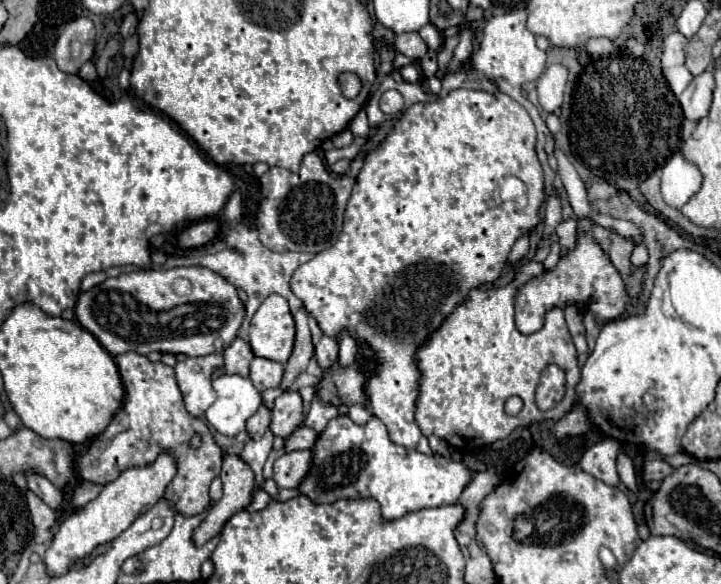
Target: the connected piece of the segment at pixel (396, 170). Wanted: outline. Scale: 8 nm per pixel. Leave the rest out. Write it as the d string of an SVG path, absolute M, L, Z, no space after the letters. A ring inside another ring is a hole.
M457 89L451 91L447 97L439 97L435 101L427 101L427 103L417 103L413 107L409 107L407 111L403 111L403 115L395 121L393 129L385 135L385 139L367 153L365 163L357 175L357 183L353 187L351 199L347 203L345 209L345 221L343 221L343 231L339 241L325 249L323 253L317 253L311 261L303 263L301 267L297 267L297 271L291 277L291 291L303 301L305 309L309 315L313 315L319 323L319 327L323 329L325 335L337 337L339 329L345 327L349 329L351 337L357 343L367 343L379 359L377 371L373 373L373 377L367 381L367 395L369 395L369 405L375 417L379 417L387 431L389 437L393 439L393 443L401 445L401 447L409 447L415 449L419 439L421 439L421 429L415 423L415 401L417 401L417 389L419 389L419 369L415 363L415 351L417 347L425 341L425 337L429 333L433 333L447 315L453 313L453 309L463 303L469 295L469 289L475 289L483 283L491 283L499 277L501 269L507 263L507 255L513 247L513 243L529 233L529 229L533 229L541 219L539 219L539 211L545 199L545 191L543 191L543 169L541 163L535 155L535 127L533 121L529 117L529 113L513 99L509 99L509 95L505 93L487 93L487 91L473 91L473 89Z

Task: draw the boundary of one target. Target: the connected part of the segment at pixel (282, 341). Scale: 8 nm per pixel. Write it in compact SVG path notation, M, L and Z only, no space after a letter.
M269 295L255 311L249 327L249 345L257 357L285 363L293 351L295 323L287 299Z

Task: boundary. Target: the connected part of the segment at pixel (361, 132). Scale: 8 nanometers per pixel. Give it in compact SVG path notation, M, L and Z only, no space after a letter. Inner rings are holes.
M361 109L361 111L351 119L349 129L351 129L351 133L353 133L355 137L369 139L369 135L371 135L371 127L369 127L369 121L367 121L367 115L365 115L363 109Z

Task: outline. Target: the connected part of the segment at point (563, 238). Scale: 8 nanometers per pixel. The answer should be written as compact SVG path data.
M575 217L563 219L563 221L555 227L555 233L557 233L559 243L561 243L561 253L567 253L569 249L575 247L575 231L577 231L577 219L575 219Z

